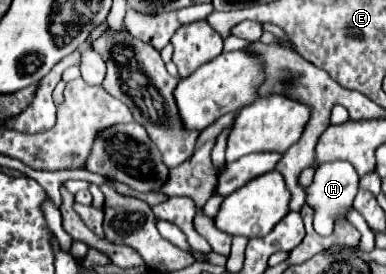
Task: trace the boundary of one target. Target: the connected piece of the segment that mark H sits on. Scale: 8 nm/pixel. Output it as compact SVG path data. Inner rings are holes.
M329 162L317 168L313 182L305 188L307 192L305 204L315 210L315 230L321 236L329 236L333 232L337 218L345 218L349 214L349 210L353 208L355 192L359 190L357 184L359 184L359 176L349 162Z

